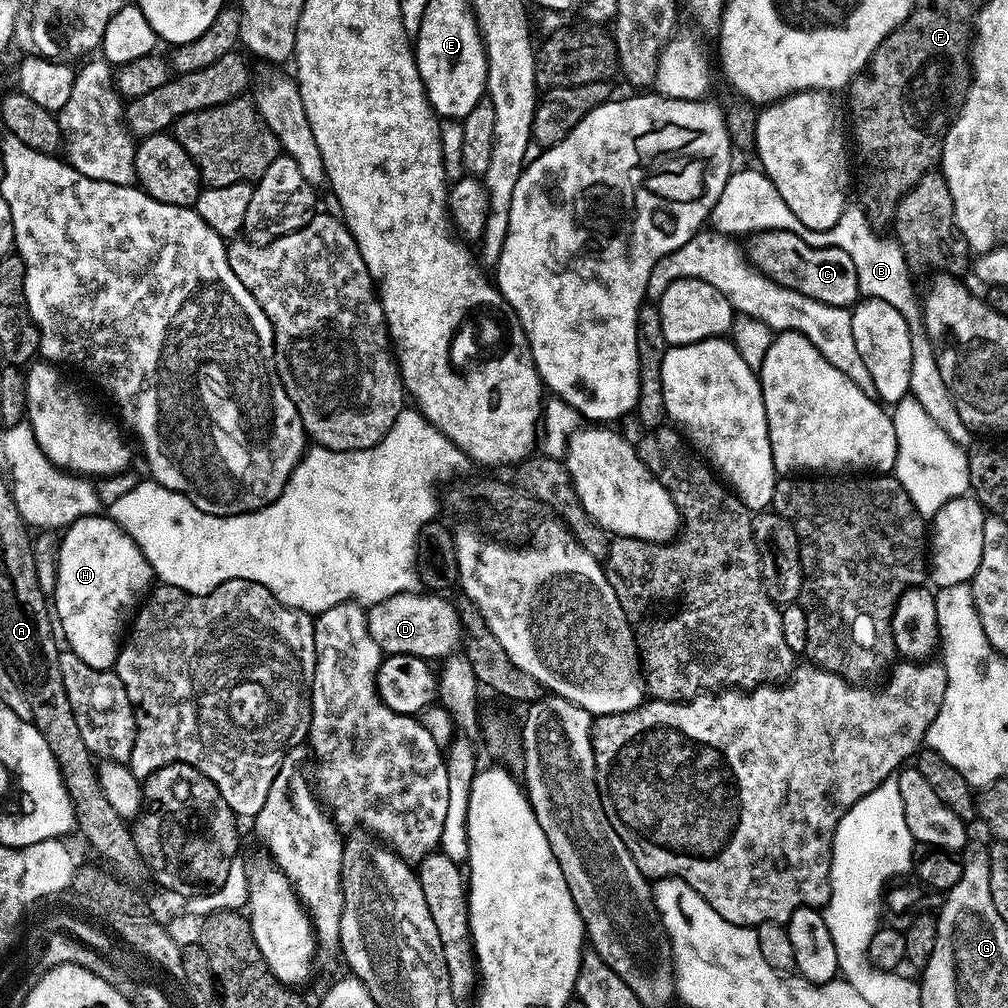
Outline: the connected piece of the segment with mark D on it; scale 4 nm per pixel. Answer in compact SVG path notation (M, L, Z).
M420 590L399 592L367 609L370 638L378 642L381 653L410 654L426 661L437 662L453 655L462 644L462 616L440 594L425 594Z

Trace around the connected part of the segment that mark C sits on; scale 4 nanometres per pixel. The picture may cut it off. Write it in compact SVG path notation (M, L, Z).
M786 228L755 233L748 242L748 259L758 271L774 282L798 290L798 294L806 294L806 298L826 302L826 306L851 309L861 299L858 270L854 270L854 258L850 258L846 250L807 244L799 231Z

